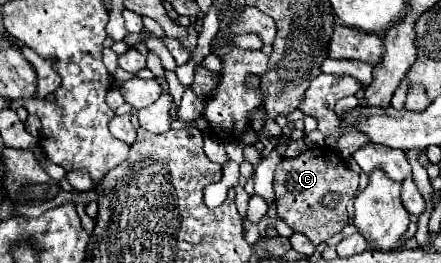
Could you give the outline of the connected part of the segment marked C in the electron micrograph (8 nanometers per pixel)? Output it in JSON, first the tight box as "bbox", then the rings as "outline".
{"bbox":[274,147,358,245],"outline":[[[314,147],[302,151],[294,159],[282,159],[274,173],[274,193],[278,215],[294,229],[304,233],[314,245],[328,241],[346,223],[346,205],[358,189],[358,173],[330,147]]]}

